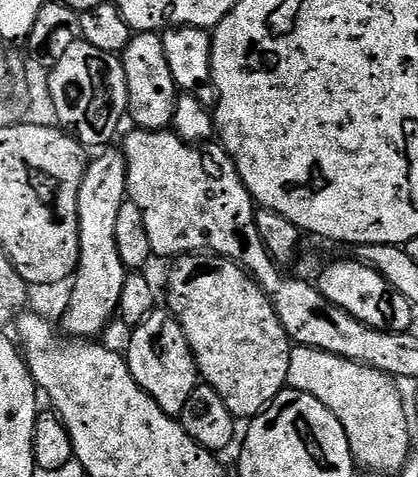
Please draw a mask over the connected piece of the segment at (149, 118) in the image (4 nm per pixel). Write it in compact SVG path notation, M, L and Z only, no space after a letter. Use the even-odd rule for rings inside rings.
M137 32L133 35L123 55L127 86L129 88L129 113L133 126L142 130L169 130L177 111L179 91L171 76L171 64L167 64L167 52L163 52L163 40L157 32Z

